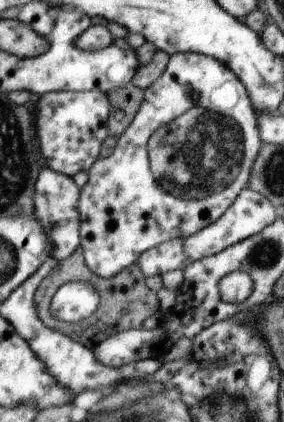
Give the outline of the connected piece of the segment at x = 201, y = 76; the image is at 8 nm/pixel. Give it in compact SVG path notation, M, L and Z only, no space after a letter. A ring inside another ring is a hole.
M179 52L169 56L165 71L154 83L142 91L142 101L137 114L129 126L116 137L117 143L111 155L99 157L99 160L87 169L89 179L81 191L77 211L82 221L79 251L89 271L101 278L112 278L119 271L135 265L147 250L176 238L190 238L191 235L198 234L200 230L210 226L212 222L216 222L229 205L237 200L238 195L247 188L250 168L261 145L254 111L243 85L225 63L216 58L192 52ZM194 106L228 116L233 119L234 123L237 123L241 131L241 139L243 139L243 159L241 159L241 169L237 177L223 191L211 193L201 199L180 199L169 195L167 191L162 191L149 177L148 146L149 140L159 129L172 125L175 118Z

